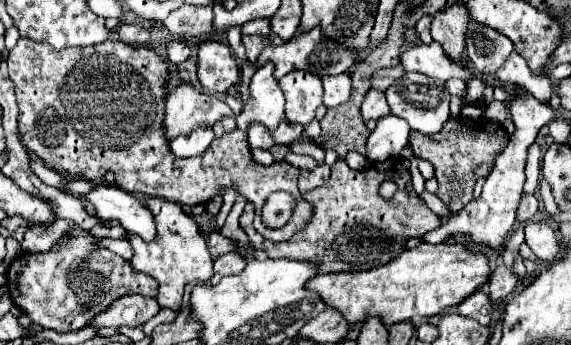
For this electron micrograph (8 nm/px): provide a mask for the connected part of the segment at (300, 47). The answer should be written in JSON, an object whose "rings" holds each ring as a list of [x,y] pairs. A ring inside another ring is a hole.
{"rings":[[[315,27],[315,29],[309,31],[309,33],[297,33],[291,41],[287,41],[287,43],[281,45],[281,47],[265,47],[265,49],[261,51],[261,57],[257,59],[257,63],[249,63],[249,61],[243,61],[243,63],[241,63],[241,81],[239,81],[241,99],[243,99],[243,101],[249,99],[249,81],[251,81],[251,77],[253,77],[253,73],[257,71],[257,67],[265,65],[267,61],[275,63],[275,77],[281,79],[283,75],[287,75],[287,73],[291,73],[291,71],[309,71],[309,73],[315,73],[315,75],[319,75],[319,77],[323,77],[323,75],[347,73],[349,67],[353,65],[355,57],[357,57],[357,55],[355,55],[353,51],[347,51],[347,49],[343,49],[343,47],[337,45],[337,43],[333,45],[331,39],[323,37],[323,33],[321,33],[319,27]]]}

